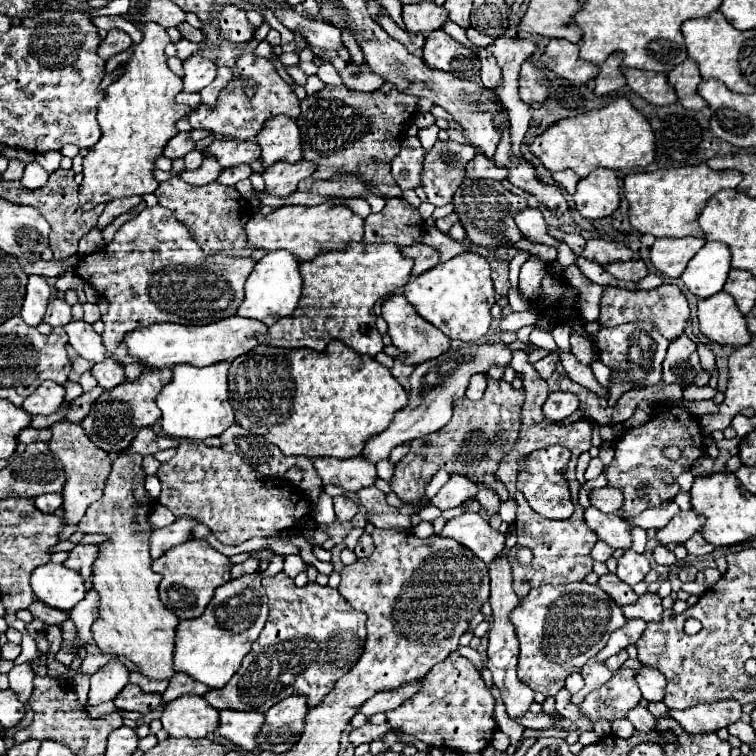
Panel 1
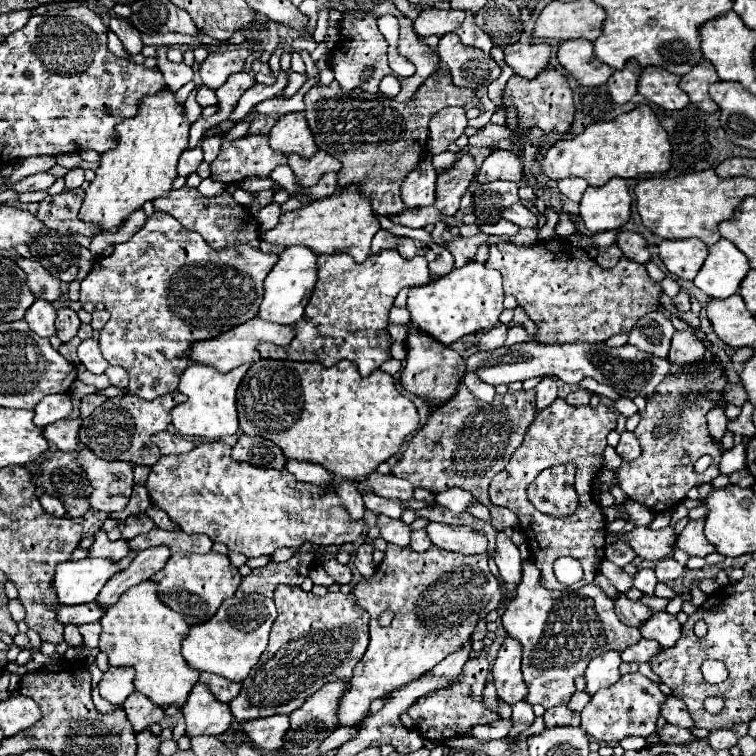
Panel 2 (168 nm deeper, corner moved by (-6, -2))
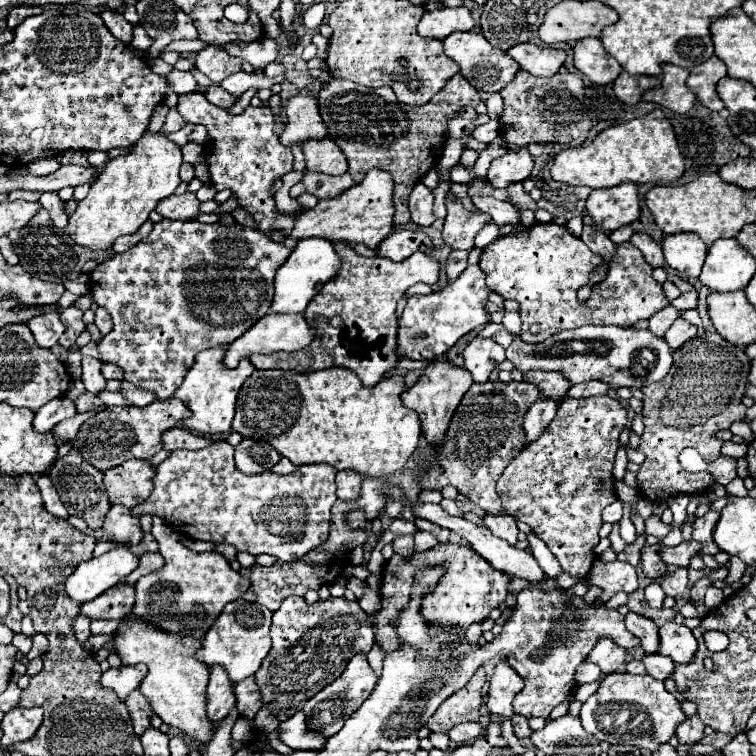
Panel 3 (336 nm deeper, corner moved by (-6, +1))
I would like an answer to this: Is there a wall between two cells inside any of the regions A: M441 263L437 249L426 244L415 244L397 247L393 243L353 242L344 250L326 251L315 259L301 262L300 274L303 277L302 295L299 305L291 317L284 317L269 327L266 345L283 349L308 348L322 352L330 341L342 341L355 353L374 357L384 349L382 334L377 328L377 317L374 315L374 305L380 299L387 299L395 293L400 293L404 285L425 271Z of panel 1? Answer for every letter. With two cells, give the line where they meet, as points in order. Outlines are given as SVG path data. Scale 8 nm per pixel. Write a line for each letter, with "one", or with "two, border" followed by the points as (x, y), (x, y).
A: two, border (401, 248), (400, 252), (412, 261), (411, 277)

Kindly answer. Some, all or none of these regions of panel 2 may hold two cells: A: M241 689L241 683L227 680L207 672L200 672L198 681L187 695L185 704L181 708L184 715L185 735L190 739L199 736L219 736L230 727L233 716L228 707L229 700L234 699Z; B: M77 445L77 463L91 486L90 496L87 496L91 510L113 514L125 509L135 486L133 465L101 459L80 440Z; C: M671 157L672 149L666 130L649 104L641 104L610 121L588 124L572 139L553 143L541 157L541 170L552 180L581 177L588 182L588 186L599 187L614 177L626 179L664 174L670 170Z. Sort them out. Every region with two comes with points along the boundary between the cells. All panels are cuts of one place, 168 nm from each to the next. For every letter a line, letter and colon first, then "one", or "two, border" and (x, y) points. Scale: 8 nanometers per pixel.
A: two, border (197, 682), (212, 694), (226, 704)
B: one
C: one

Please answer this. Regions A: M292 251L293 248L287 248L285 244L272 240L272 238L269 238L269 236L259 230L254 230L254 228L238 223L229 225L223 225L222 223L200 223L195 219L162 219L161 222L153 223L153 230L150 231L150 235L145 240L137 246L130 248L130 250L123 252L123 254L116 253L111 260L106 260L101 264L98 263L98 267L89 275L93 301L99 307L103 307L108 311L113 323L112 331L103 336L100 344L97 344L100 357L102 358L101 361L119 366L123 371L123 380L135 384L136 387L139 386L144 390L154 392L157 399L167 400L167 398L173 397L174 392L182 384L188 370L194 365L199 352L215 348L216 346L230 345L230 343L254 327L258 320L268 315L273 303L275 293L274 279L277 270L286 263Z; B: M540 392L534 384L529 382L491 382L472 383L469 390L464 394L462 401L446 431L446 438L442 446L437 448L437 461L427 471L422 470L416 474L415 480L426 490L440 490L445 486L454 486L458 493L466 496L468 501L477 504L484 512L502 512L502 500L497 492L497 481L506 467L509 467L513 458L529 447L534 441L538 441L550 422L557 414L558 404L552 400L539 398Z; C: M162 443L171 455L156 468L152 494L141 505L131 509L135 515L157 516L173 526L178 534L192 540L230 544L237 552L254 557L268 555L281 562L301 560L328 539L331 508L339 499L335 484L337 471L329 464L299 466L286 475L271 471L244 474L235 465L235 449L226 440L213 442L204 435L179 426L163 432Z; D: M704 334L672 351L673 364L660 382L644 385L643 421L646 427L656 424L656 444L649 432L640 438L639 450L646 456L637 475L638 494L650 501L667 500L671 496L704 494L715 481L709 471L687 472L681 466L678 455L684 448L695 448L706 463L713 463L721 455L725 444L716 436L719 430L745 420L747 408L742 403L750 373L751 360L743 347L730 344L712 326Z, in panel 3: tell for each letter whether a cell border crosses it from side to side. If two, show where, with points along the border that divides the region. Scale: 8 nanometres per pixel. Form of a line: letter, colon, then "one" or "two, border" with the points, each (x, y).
A: one
B: two, border (539, 399), (527, 409), (522, 417), (523, 446)
C: two, border (213, 442), (199, 449), (178, 448), (171, 453)
D: one

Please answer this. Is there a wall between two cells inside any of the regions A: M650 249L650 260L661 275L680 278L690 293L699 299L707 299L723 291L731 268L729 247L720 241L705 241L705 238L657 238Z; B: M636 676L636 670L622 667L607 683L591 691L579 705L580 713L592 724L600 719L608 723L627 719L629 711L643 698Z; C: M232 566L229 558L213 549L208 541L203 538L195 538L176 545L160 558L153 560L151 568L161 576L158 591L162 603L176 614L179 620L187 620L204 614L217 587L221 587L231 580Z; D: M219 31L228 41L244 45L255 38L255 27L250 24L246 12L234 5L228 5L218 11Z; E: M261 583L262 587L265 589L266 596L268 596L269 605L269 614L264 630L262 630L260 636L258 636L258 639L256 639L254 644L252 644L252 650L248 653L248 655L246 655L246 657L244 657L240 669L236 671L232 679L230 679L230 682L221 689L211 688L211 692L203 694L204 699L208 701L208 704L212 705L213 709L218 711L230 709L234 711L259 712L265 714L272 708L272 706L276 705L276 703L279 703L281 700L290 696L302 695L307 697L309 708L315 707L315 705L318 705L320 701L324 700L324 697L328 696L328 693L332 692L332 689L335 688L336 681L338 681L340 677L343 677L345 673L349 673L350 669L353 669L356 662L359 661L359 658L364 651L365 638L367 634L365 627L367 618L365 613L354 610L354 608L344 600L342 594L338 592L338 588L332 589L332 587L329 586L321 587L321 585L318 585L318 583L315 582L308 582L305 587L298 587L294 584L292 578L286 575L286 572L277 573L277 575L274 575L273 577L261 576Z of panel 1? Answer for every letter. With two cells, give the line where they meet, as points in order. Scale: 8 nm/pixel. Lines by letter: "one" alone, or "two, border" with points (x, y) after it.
A: two, border (706, 241), (690, 259), (679, 277)
B: one
C: one
D: one
E: one

